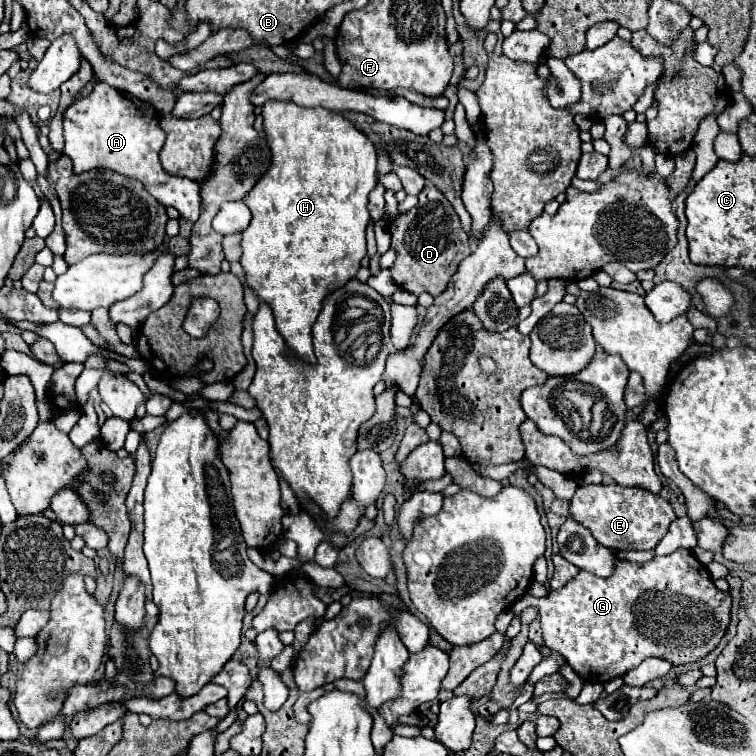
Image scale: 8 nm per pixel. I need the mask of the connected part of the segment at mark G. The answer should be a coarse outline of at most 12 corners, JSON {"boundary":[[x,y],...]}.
{"boundary":[[689,549],[579,571],[539,609],[545,645],[607,683],[703,659],[731,597]]}

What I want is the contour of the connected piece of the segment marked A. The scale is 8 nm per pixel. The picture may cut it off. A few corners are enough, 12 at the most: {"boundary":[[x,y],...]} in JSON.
{"boundary":[[105,83],[65,111],[73,171],[139,179],[196,222],[201,185],[159,163],[151,103]]}

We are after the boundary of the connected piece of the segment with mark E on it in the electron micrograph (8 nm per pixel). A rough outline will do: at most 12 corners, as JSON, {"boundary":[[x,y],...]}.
{"boundary":[[617,483],[579,487],[569,511],[597,543],[653,549],[671,503]]}

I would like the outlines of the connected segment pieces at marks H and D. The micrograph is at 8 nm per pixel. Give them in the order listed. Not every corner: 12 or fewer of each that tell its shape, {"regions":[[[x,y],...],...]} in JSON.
{"regions":[[[267,101],[241,265],[315,363],[367,255],[377,151],[341,111]],[[431,183],[389,221],[389,273],[439,295],[471,253],[455,209]]]}

